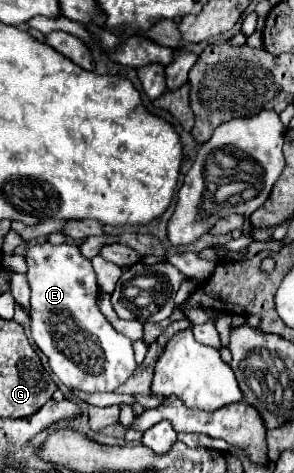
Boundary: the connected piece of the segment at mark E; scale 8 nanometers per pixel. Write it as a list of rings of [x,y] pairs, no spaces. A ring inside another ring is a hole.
[[[50,242],[30,244],[24,258],[28,266],[26,280],[30,286],[30,332],[34,344],[48,358],[50,370],[68,388],[82,392],[114,392],[136,372],[138,366],[134,362],[132,340],[116,332],[98,308],[98,284],[92,262],[80,254],[76,244],[52,246]]]

